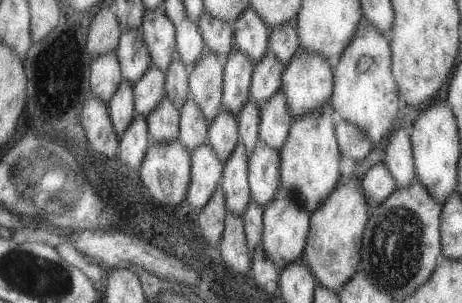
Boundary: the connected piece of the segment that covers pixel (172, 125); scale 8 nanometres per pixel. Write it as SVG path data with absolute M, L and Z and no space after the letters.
M167 95L159 99L145 119L151 142L168 143L178 138L180 114Z

